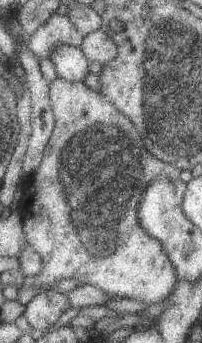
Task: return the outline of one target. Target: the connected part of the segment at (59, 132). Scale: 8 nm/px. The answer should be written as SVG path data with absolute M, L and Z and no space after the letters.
M58 77L50 84L50 96L56 117L56 128L53 130L51 139L47 144L45 157L39 169L33 177L29 177L26 180L26 188L23 192L22 201L16 205L24 216L24 232L28 243L41 254L44 260L44 269L37 275L26 276L24 278L23 284L20 287L19 302L26 306L34 297L37 297L37 294L43 292L44 289L53 288L56 284L59 284L61 280L68 279L78 279L83 284L90 284L111 295L141 300L147 305L155 305L157 302L167 299L178 282L176 278L176 268L169 259L167 251L165 247L161 245L161 242L157 241L157 238L150 236L150 233L141 225L140 205L142 202L141 199L144 199L150 182L162 177L169 178L170 180L177 179L179 178L181 169L173 165L173 163L168 164L162 162L152 153L149 153L149 149L147 149L147 145L144 143L144 138L141 139L142 135L140 134L140 129L133 123L130 117L127 117L120 109L117 109L113 100L104 93L93 91L91 87L87 87L82 81L72 82L68 79Z

